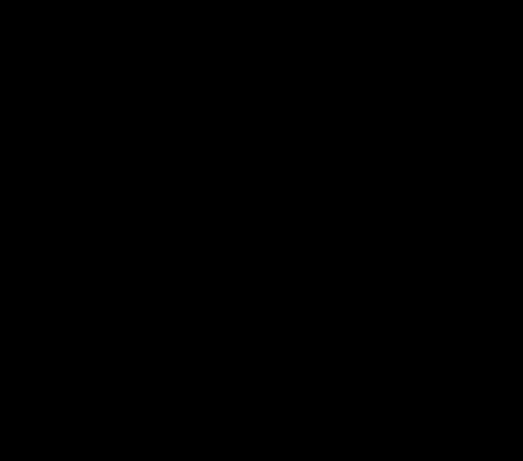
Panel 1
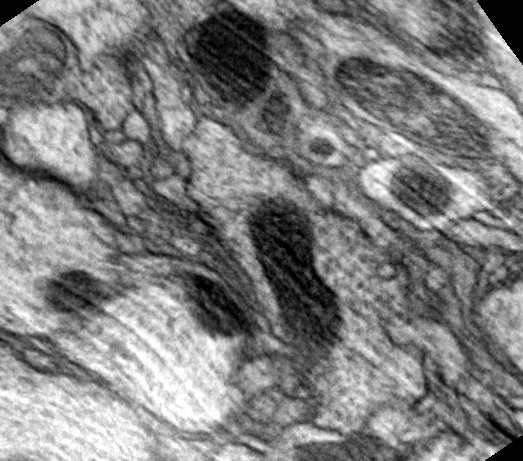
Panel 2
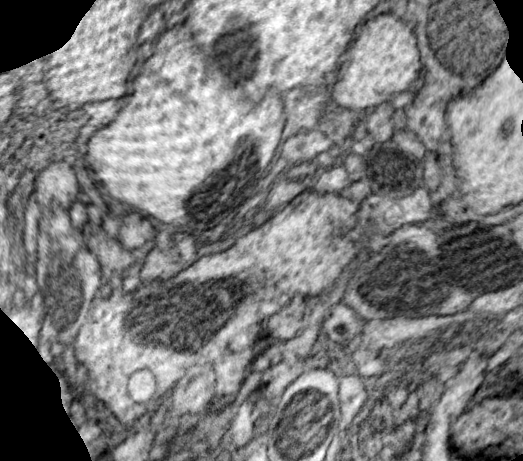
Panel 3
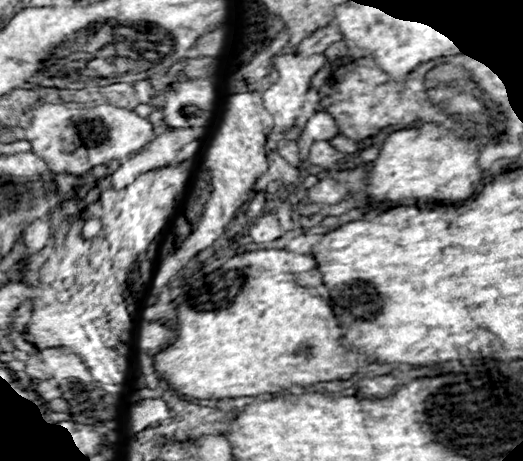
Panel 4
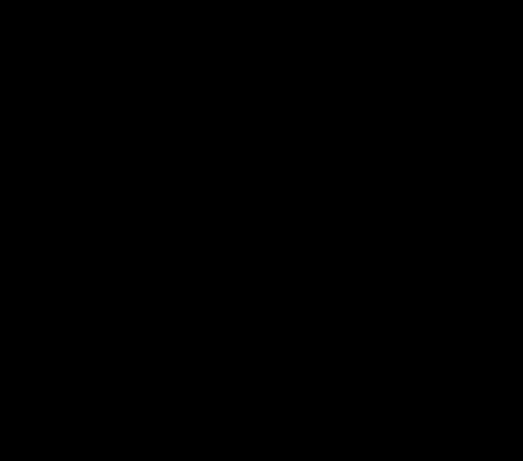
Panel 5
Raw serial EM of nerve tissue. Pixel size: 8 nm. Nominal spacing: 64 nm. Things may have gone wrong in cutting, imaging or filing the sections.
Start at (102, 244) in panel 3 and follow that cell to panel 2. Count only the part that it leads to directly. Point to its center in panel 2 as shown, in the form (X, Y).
(288, 411)

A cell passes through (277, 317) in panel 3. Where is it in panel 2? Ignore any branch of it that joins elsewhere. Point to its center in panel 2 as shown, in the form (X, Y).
(318, 186)

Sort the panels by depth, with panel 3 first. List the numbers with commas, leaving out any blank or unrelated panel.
3, 2, 4

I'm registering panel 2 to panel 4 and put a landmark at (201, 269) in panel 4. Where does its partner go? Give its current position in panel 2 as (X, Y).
(243, 290)

